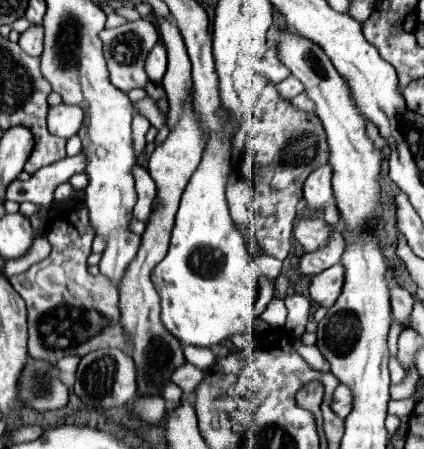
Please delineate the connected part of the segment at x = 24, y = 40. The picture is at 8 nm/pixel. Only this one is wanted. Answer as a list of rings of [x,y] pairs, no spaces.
[[[29,26],[19,38],[19,46],[29,56],[41,56],[41,52],[43,52],[43,28]]]

